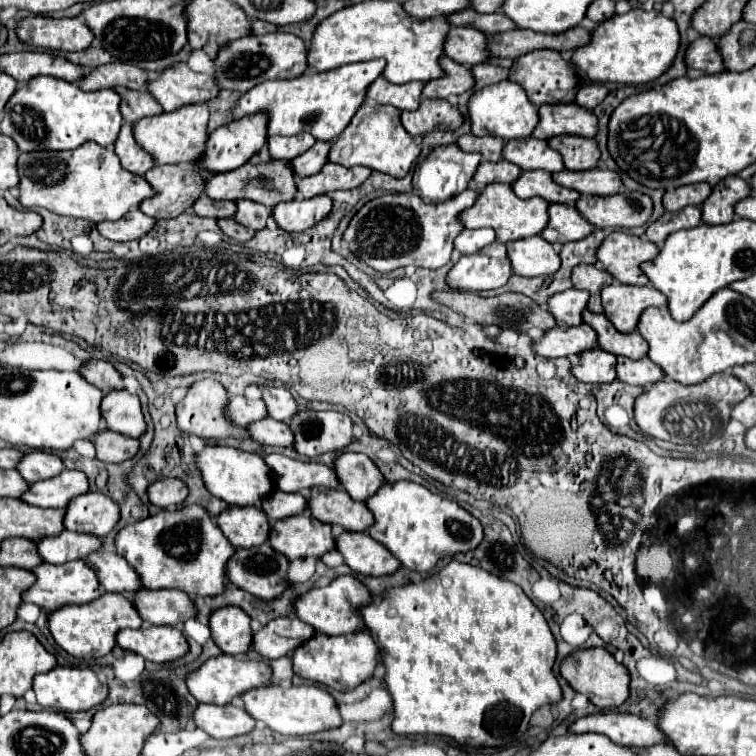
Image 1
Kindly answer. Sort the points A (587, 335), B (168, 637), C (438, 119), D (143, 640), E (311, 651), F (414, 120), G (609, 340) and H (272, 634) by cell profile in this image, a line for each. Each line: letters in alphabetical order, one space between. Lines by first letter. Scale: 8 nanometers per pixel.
A
B D
C F
E
G
H

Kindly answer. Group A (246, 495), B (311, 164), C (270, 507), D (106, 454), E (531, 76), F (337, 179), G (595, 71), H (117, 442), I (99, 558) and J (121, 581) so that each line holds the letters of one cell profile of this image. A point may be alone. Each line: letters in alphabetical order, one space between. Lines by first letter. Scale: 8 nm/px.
A
B
C
D H
E
F
G
I J

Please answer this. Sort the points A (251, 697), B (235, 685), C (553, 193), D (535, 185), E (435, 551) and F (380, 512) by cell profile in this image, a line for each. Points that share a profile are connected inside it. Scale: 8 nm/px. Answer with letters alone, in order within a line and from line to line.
A
B
C D
E F

